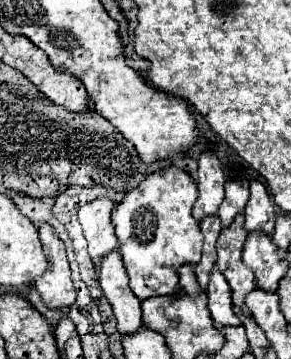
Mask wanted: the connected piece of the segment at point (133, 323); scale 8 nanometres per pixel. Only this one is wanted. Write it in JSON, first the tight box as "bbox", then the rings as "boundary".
{"bbox":[100,249,142,335],"boundary":[[[118,249],[110,251],[110,255],[102,259],[100,285],[118,319],[118,331],[122,335],[138,331],[138,327],[142,325],[140,299],[128,287],[126,267],[122,263],[122,255],[118,255]]]}

